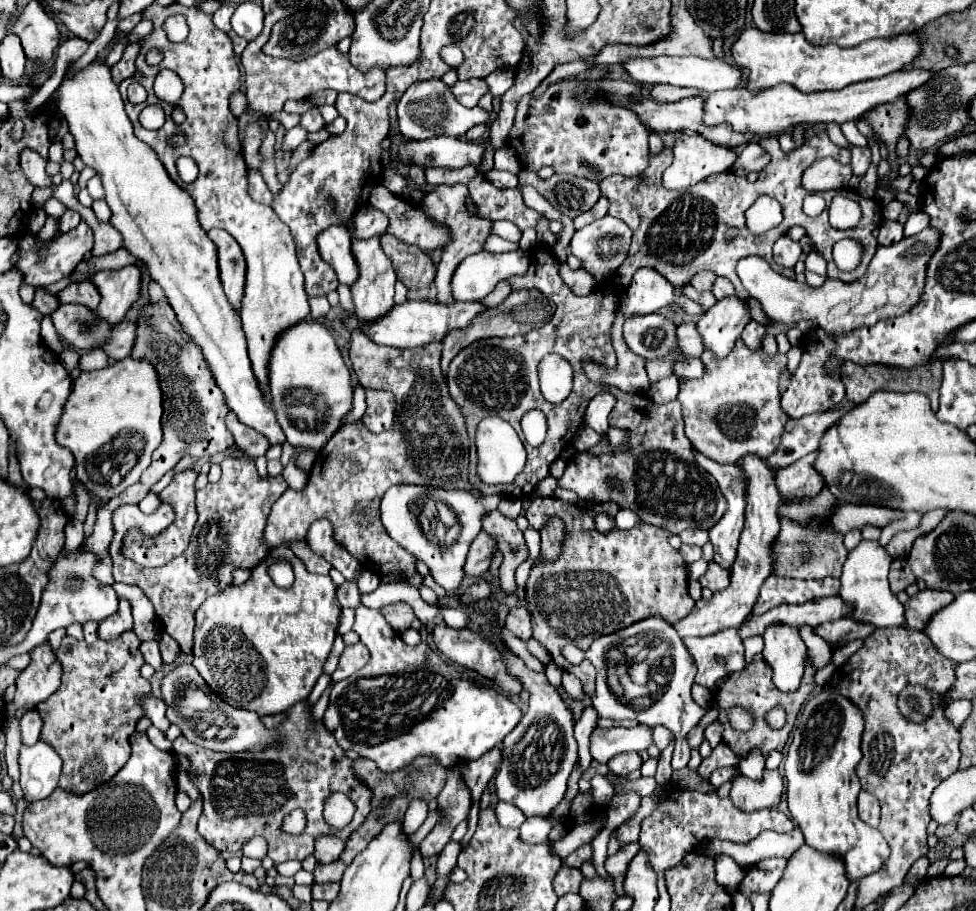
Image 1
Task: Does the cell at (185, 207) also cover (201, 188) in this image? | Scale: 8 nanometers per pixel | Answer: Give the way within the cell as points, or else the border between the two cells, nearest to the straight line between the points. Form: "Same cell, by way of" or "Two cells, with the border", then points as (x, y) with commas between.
Two cells, with the border (157, 156), (161, 160), (162, 165), (165, 166), (165, 170), (169, 173), (171, 180), (193, 197), (197, 207), (199, 222), (203, 230), (208, 231)

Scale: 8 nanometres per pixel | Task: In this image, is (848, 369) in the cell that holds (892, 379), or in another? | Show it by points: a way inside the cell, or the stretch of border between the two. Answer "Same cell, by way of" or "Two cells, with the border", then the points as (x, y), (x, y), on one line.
Same cell, by way of (869, 371)

